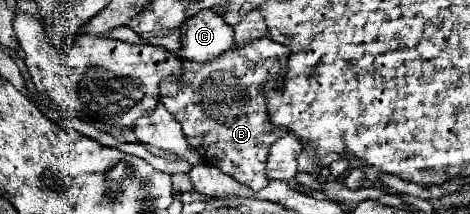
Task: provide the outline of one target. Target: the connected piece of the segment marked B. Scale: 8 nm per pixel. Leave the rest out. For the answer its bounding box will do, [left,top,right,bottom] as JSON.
[159,38,289,190]

